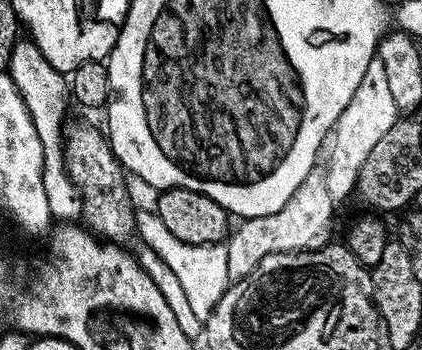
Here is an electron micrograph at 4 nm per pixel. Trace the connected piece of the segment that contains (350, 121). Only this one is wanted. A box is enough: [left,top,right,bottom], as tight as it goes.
[325,58,396,202]

